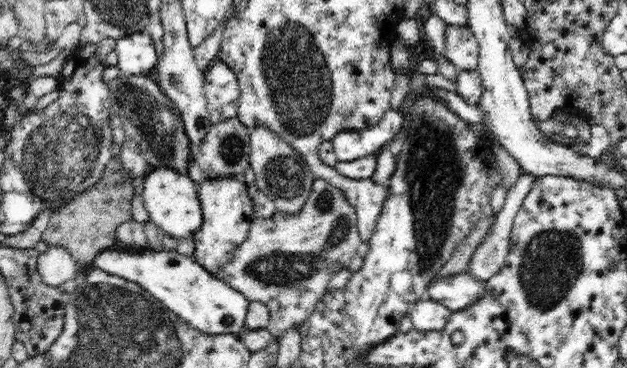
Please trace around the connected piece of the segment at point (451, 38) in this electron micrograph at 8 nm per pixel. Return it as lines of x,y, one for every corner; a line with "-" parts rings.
447,25
443,56
460,67
461,71
474,71
478,67
479,45
467,27

